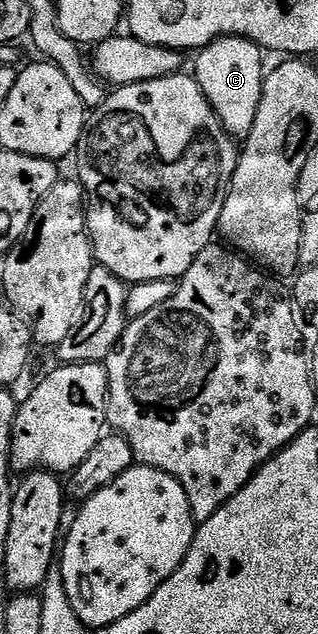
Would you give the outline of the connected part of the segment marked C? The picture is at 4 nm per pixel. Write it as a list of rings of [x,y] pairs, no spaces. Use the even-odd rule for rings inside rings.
[[[218,38],[210,46],[203,47],[196,55],[197,70],[195,77],[203,96],[219,116],[221,127],[234,140],[243,140],[255,128],[255,112],[259,112],[261,89],[265,83],[267,66],[261,63],[261,47],[250,42],[248,38]]]

